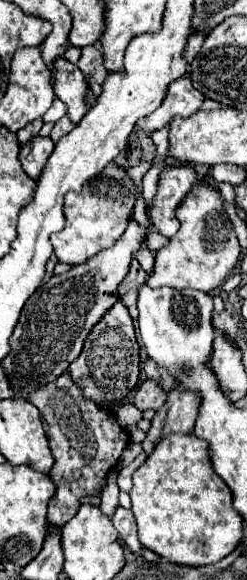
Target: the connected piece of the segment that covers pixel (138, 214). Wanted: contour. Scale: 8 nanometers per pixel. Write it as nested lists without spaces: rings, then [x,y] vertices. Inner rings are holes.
[[[139,189],[139,195],[137,195],[137,205],[135,205],[135,209],[133,209],[133,217],[140,225],[148,229],[151,222],[146,215],[145,209],[146,204],[143,203],[143,197],[141,197],[141,189]]]

